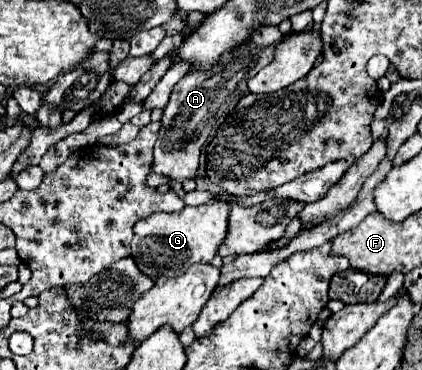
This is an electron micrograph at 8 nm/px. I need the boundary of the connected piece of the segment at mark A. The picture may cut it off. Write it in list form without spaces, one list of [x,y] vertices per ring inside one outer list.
[[[252,42],[238,46],[234,52],[224,54],[220,64],[210,70],[190,70],[172,90],[170,100],[164,108],[162,128],[154,144],[154,164],[152,172],[166,176],[168,180],[190,180],[196,176],[200,150],[210,138],[210,130],[216,126],[216,118],[222,116],[222,110],[228,110],[230,104],[246,94],[246,82],[260,72],[274,58],[274,46],[256,48]]]

